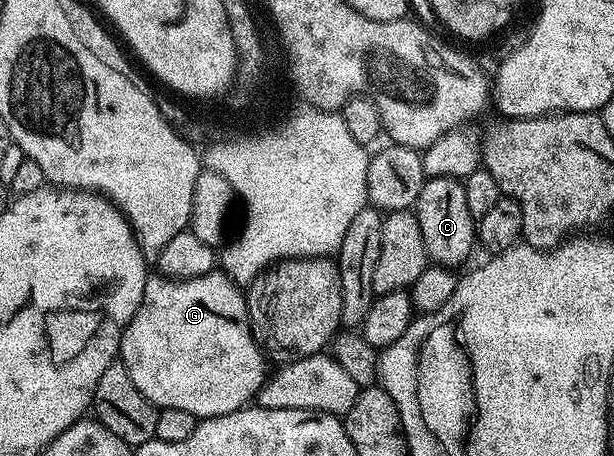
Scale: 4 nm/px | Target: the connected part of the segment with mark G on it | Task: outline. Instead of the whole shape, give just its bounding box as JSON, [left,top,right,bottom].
[119,268,267,420]

